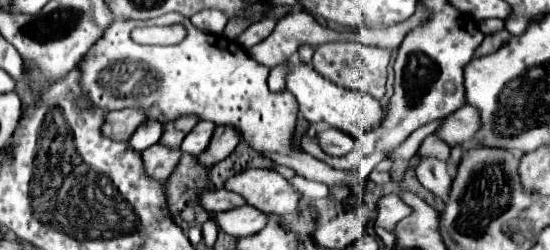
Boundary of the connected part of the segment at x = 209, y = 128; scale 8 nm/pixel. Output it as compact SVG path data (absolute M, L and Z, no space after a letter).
M199 121L199 123L195 125L195 129L183 139L181 151L183 151L183 153L195 153L195 155L201 155L201 153L209 147L215 127L217 127L217 125L213 125L211 121Z

